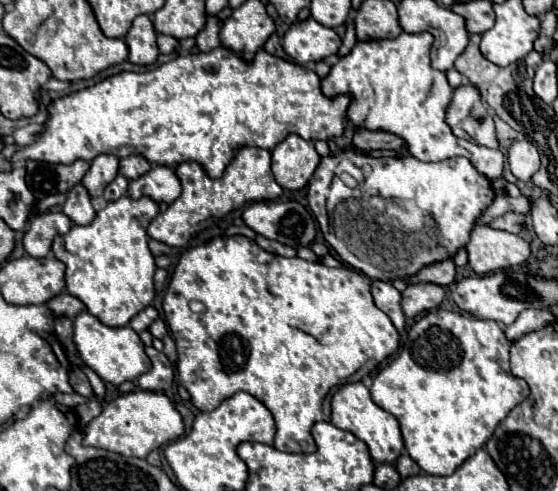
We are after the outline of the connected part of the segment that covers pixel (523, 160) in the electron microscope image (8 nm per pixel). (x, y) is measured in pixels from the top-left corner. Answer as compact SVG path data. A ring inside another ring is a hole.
M527 139L511 143L507 151L507 161L511 173L521 181L529 181L531 175L539 169L539 153Z

